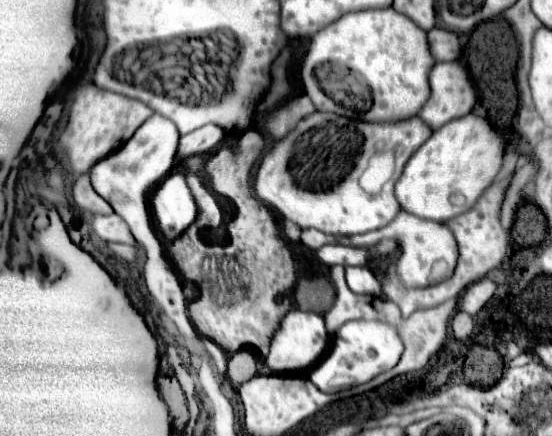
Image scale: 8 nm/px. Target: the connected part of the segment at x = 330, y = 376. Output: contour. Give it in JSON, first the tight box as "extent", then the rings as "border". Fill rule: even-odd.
{"extent":[308,320,404,392],"border":[[[352,320],[346,322],[334,336],[334,344],[330,352],[318,358],[318,362],[310,368],[308,378],[322,392],[340,392],[352,386],[360,386],[370,382],[382,372],[392,370],[404,352],[404,344],[400,342],[398,330],[388,322],[368,322],[368,320]]]}

